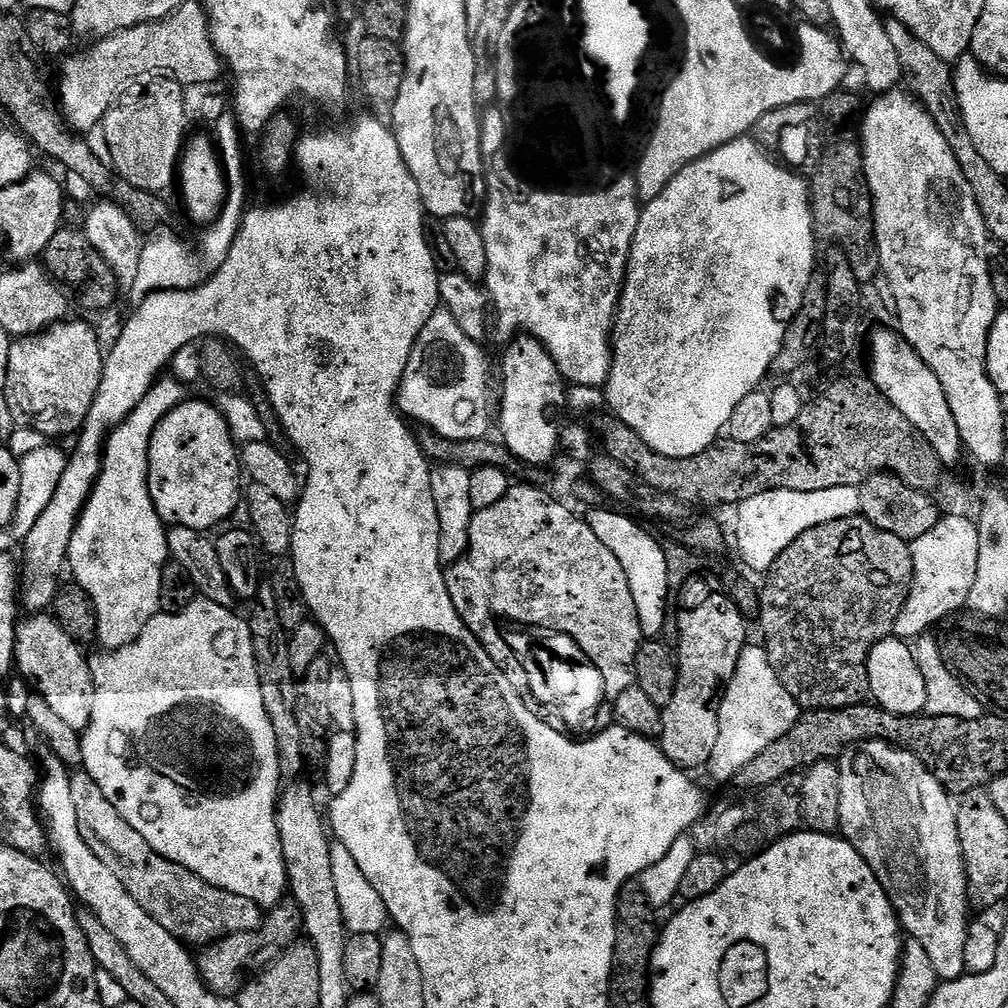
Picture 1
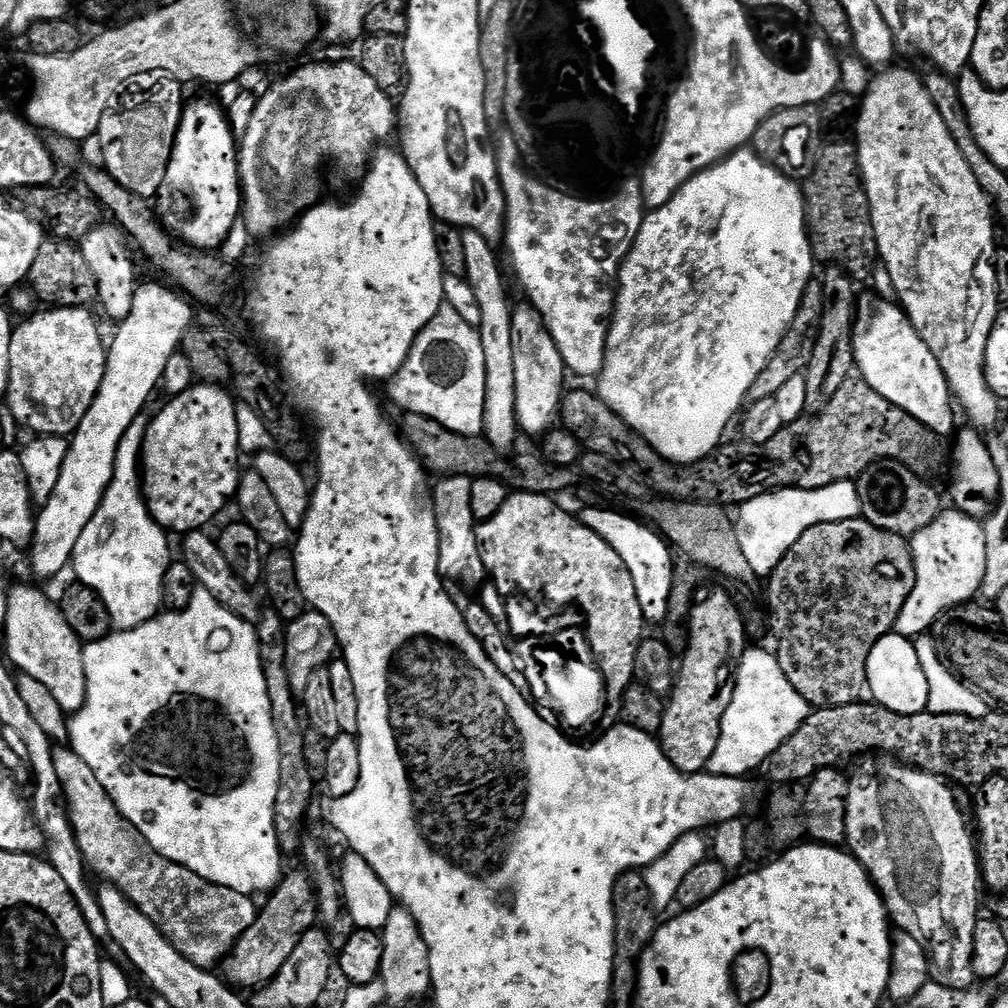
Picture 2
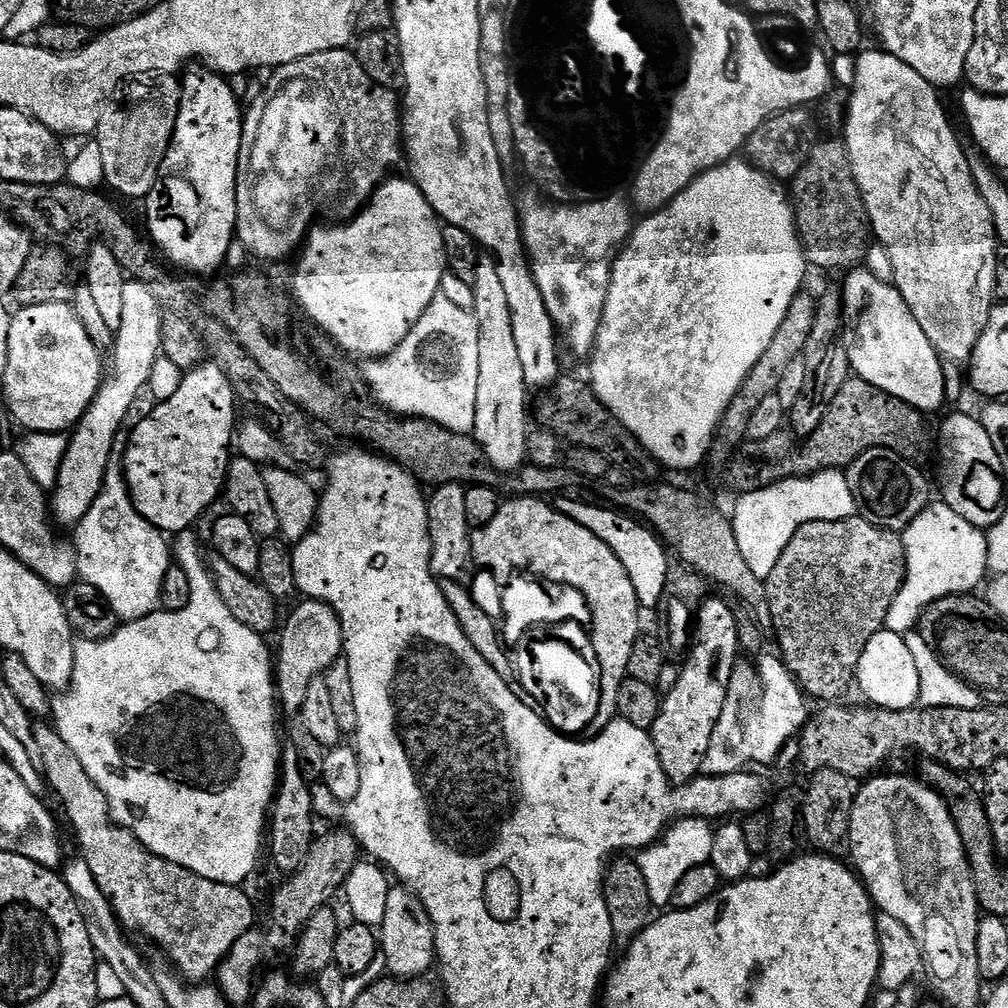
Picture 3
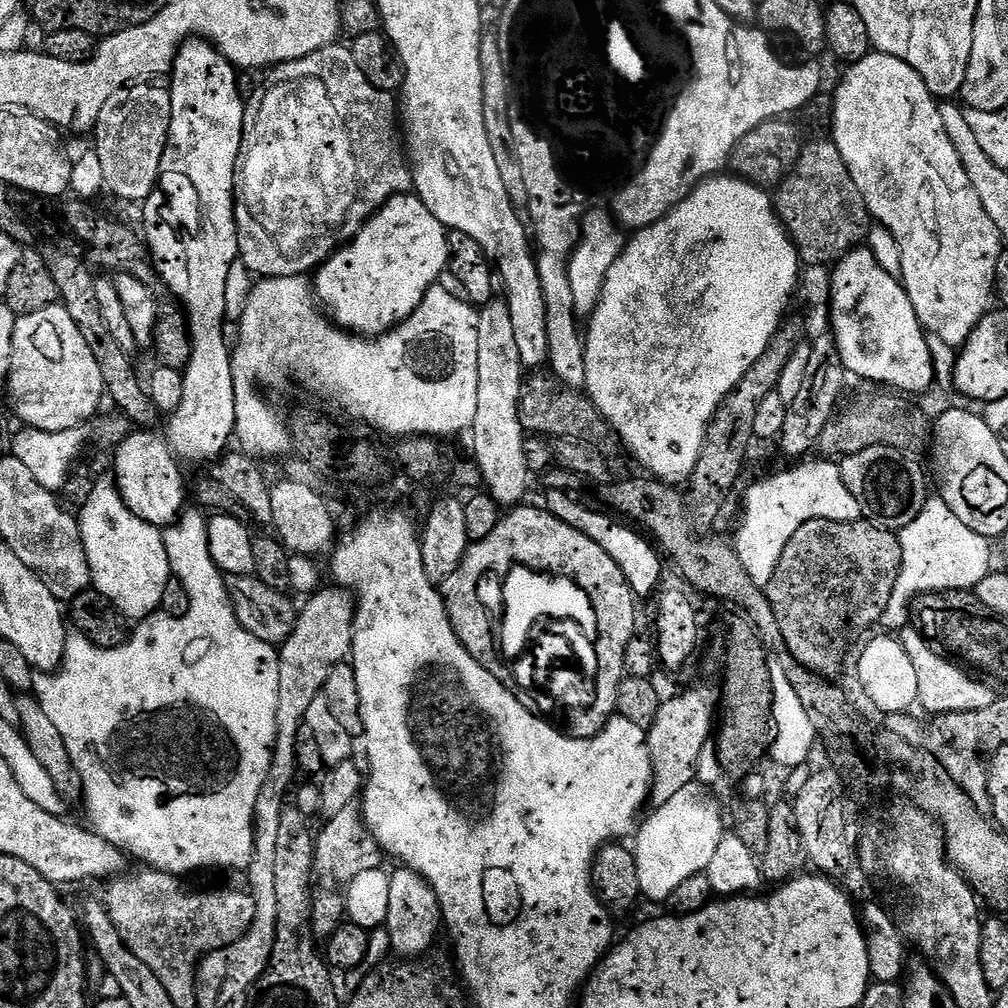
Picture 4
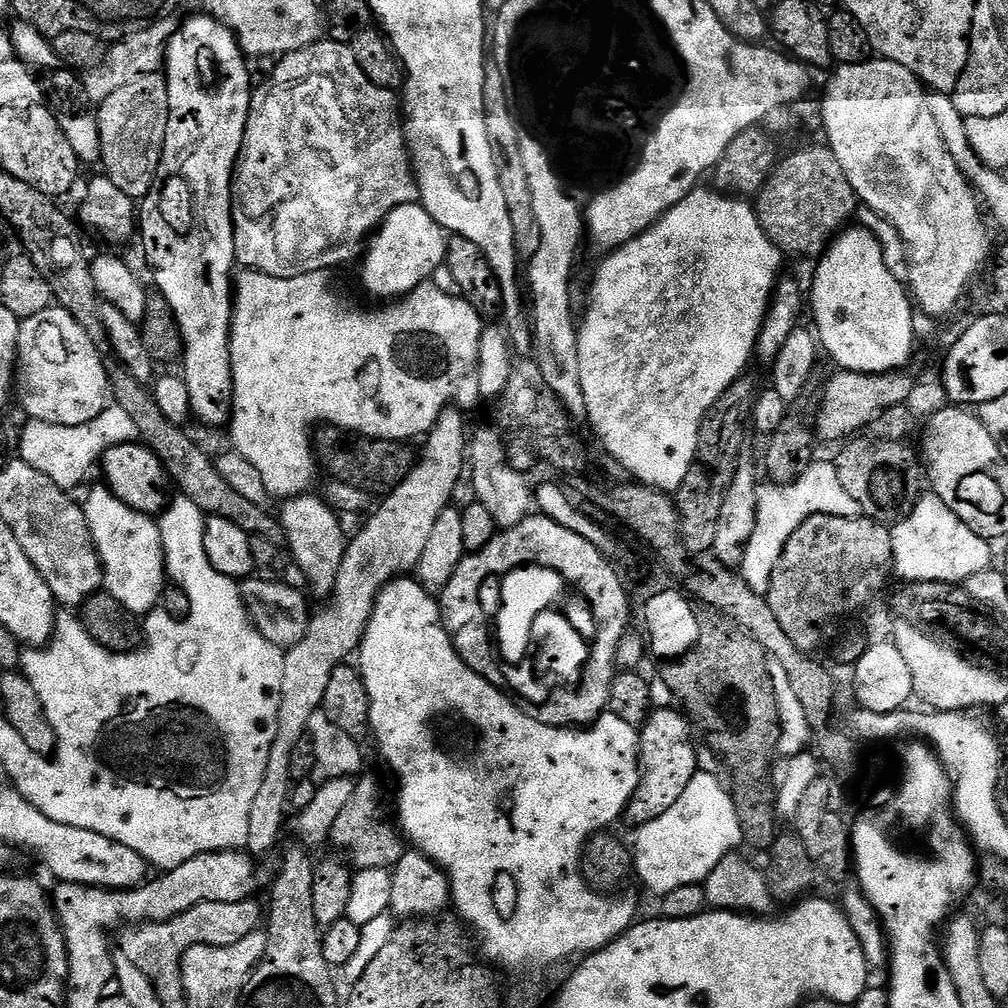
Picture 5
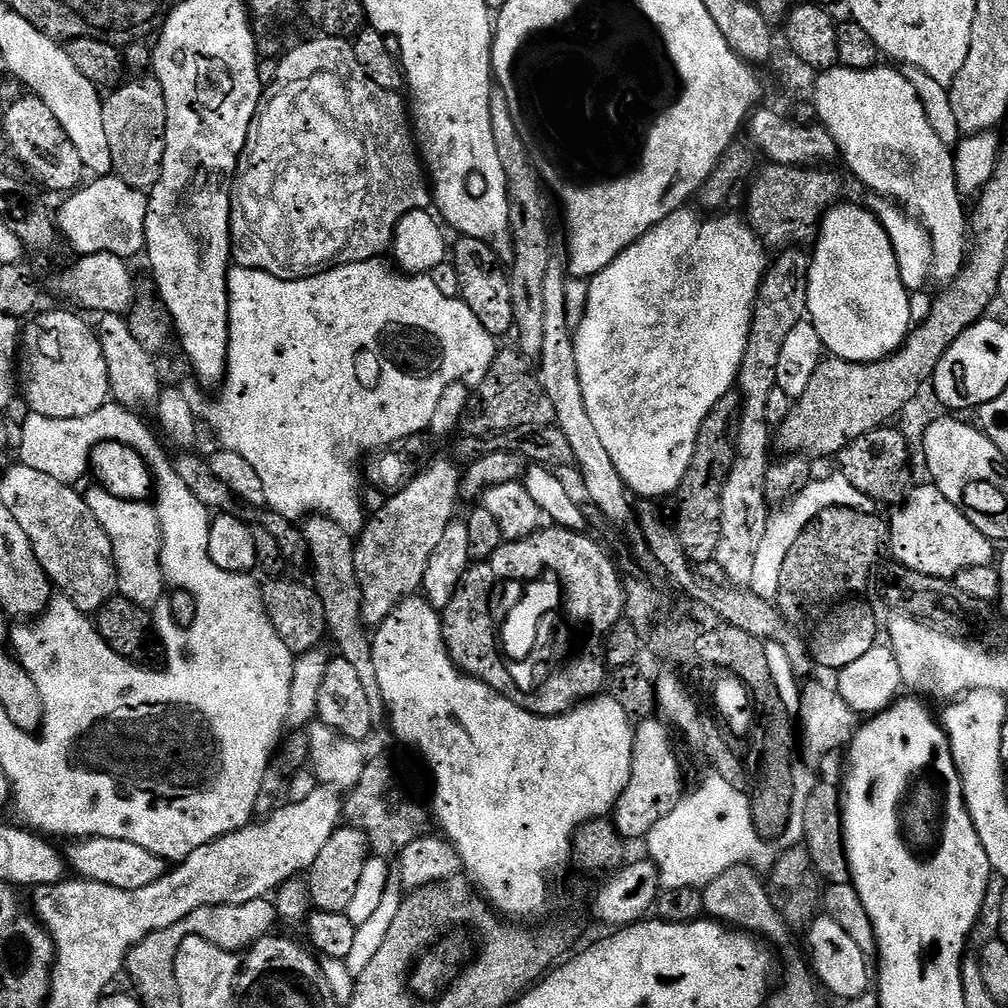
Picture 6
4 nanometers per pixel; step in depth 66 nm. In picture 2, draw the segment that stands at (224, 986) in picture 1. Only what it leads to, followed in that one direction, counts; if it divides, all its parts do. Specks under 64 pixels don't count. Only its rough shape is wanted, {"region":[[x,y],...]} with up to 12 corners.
{"region":[[303,871],[283,877],[222,961],[233,989],[259,990],[317,923]]}

